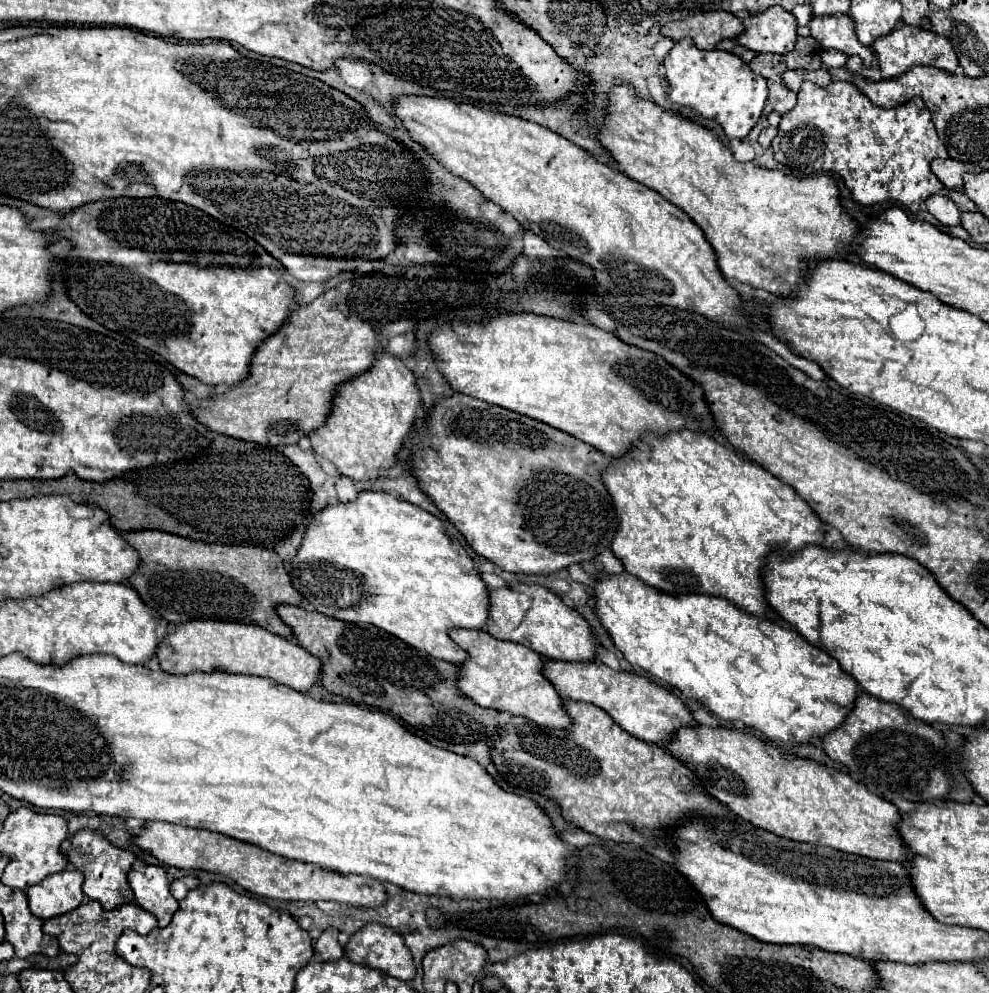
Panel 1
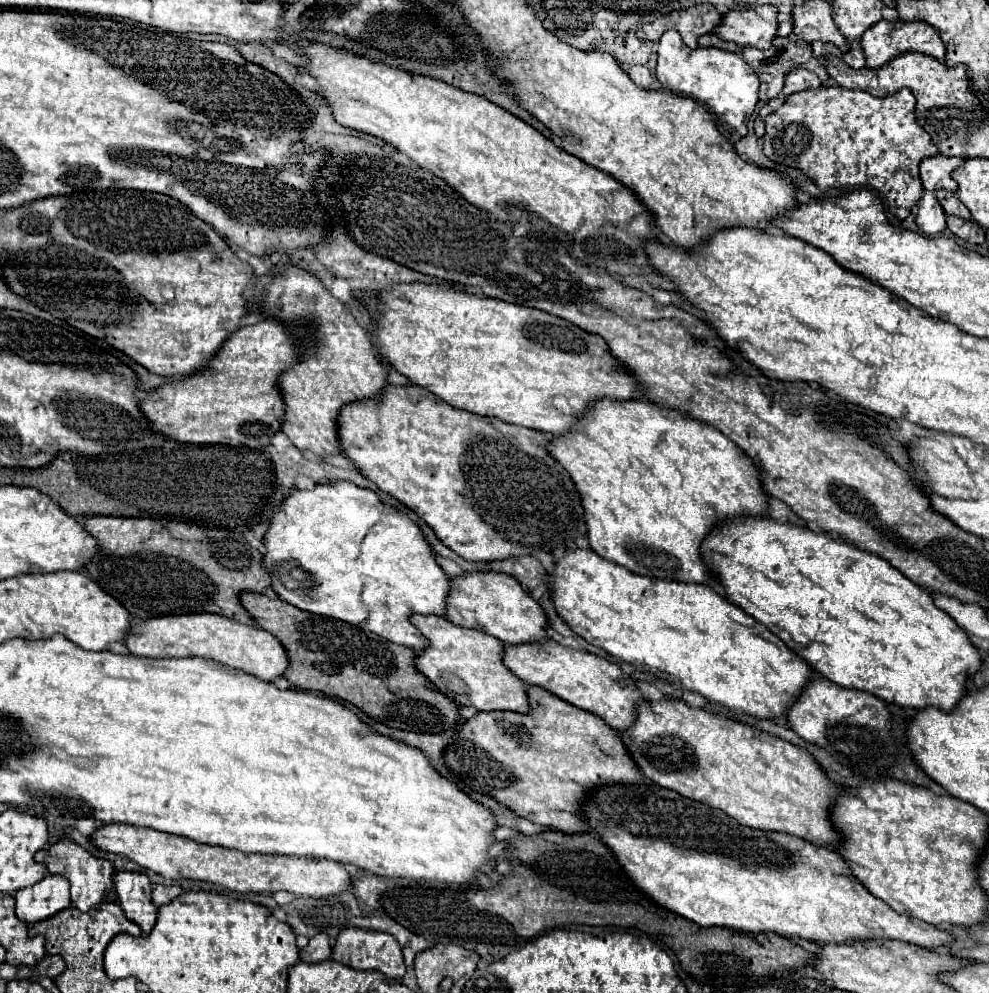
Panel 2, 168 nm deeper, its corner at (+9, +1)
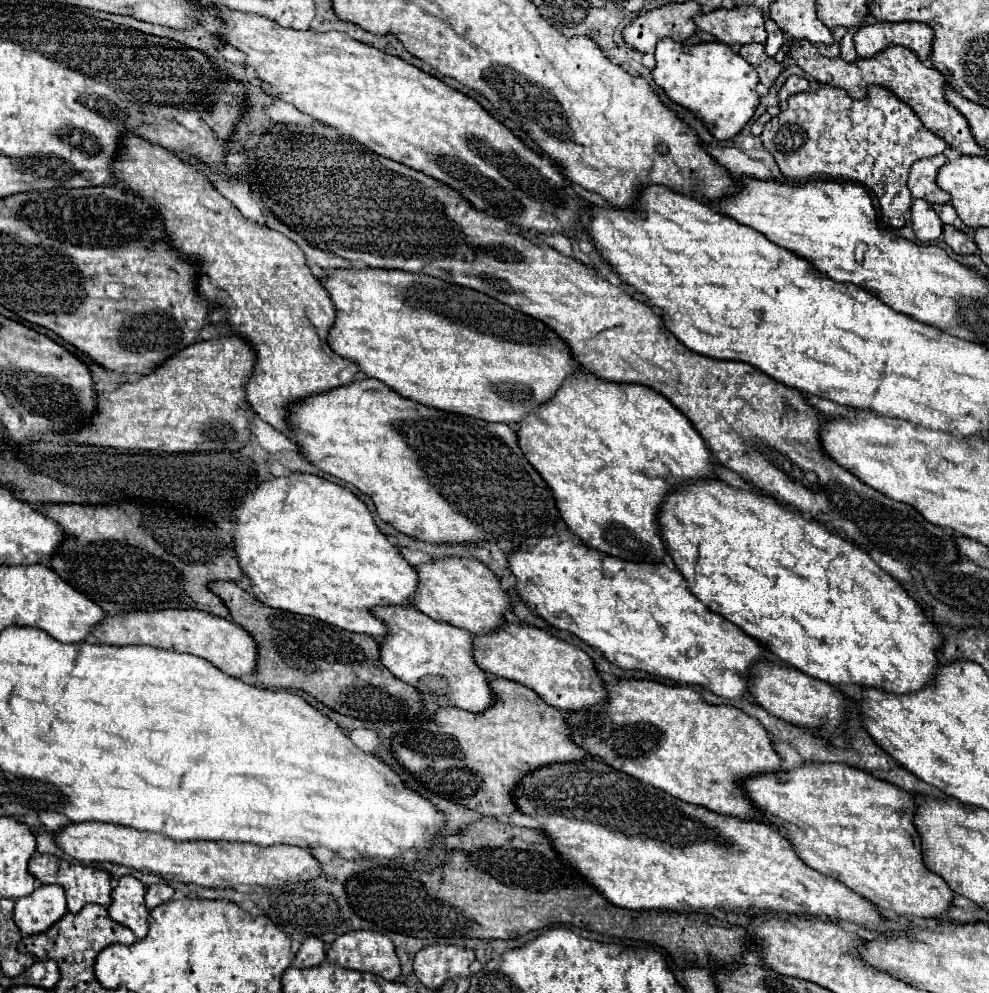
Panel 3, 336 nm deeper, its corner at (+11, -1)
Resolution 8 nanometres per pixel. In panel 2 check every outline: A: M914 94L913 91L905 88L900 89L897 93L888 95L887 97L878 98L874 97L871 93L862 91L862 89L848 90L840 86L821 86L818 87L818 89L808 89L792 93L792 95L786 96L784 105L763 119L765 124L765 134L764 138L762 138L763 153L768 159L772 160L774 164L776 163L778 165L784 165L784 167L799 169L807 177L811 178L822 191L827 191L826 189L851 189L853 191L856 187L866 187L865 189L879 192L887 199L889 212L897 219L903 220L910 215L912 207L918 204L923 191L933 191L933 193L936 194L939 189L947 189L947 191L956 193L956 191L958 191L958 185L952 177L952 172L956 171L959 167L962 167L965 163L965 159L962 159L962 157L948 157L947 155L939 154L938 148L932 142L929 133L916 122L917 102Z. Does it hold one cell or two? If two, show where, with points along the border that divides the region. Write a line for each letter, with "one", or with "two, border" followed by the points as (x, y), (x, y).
A: two, border (938, 154), (926, 157), (918, 166), (919, 179), (925, 190)

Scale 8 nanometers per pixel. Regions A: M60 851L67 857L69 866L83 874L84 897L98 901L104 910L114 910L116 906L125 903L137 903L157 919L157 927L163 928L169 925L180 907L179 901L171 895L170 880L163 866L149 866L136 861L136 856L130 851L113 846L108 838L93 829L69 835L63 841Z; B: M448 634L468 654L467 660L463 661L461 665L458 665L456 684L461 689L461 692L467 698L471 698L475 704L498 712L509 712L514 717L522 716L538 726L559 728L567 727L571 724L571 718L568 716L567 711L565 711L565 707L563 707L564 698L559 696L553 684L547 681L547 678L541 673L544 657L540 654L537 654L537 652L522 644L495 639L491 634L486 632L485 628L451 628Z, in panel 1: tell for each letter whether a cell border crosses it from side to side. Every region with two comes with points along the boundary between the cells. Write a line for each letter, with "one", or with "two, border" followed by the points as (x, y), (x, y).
A: two, border (135, 860), (130, 865), (126, 876), (127, 883), (132, 890), (134, 902)
B: one

